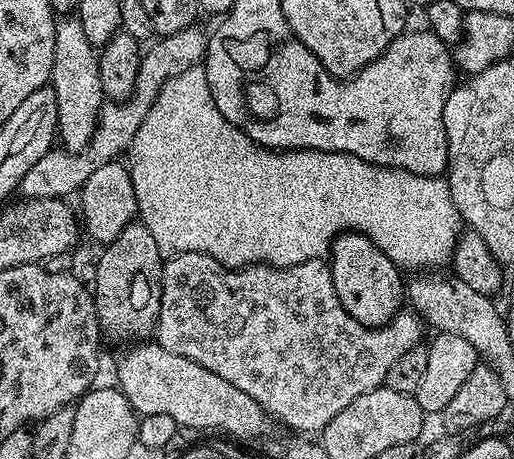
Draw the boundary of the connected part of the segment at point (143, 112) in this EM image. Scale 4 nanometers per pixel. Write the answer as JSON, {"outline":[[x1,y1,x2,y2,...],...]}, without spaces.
{"outline":[[199,27,183,29,169,37,160,37,155,43,149,44,140,59,138,83,134,83,134,91,128,96,127,101,108,101,101,107,100,118,88,146,81,153,71,153,63,147,54,147,46,155,42,155,42,159,38,159,38,163,34,163,30,171,26,171,19,192,25,198,64,199,69,196,67,193,75,194,79,191,86,183,86,179,90,179,90,175,98,171,98,167,117,160,132,144,134,135,138,135,138,127,142,127,142,119,146,119,158,91,162,91,166,82,174,79,174,75,182,75,182,71,200,65,205,52,206,33,203,33]]}

